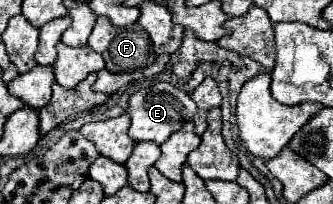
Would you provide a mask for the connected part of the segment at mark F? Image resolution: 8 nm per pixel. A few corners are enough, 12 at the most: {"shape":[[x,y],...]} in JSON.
{"shape":[[97,16],[87,44],[115,74],[157,58],[137,22],[115,28]]}

